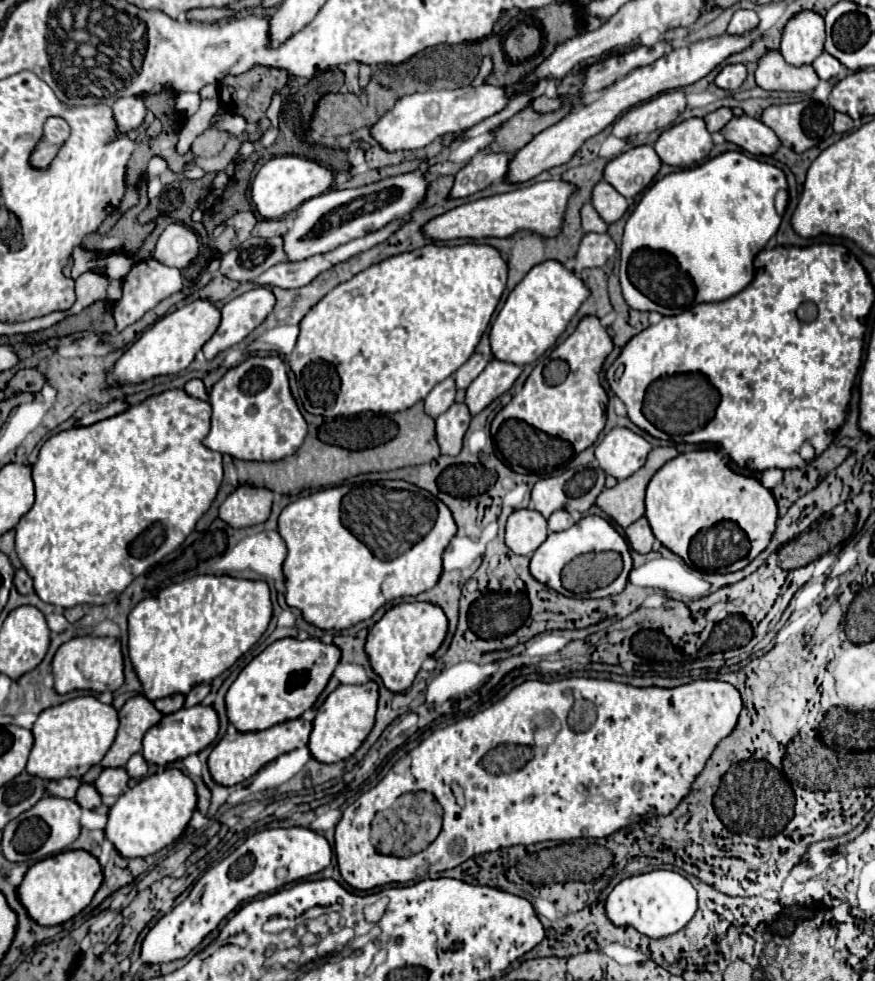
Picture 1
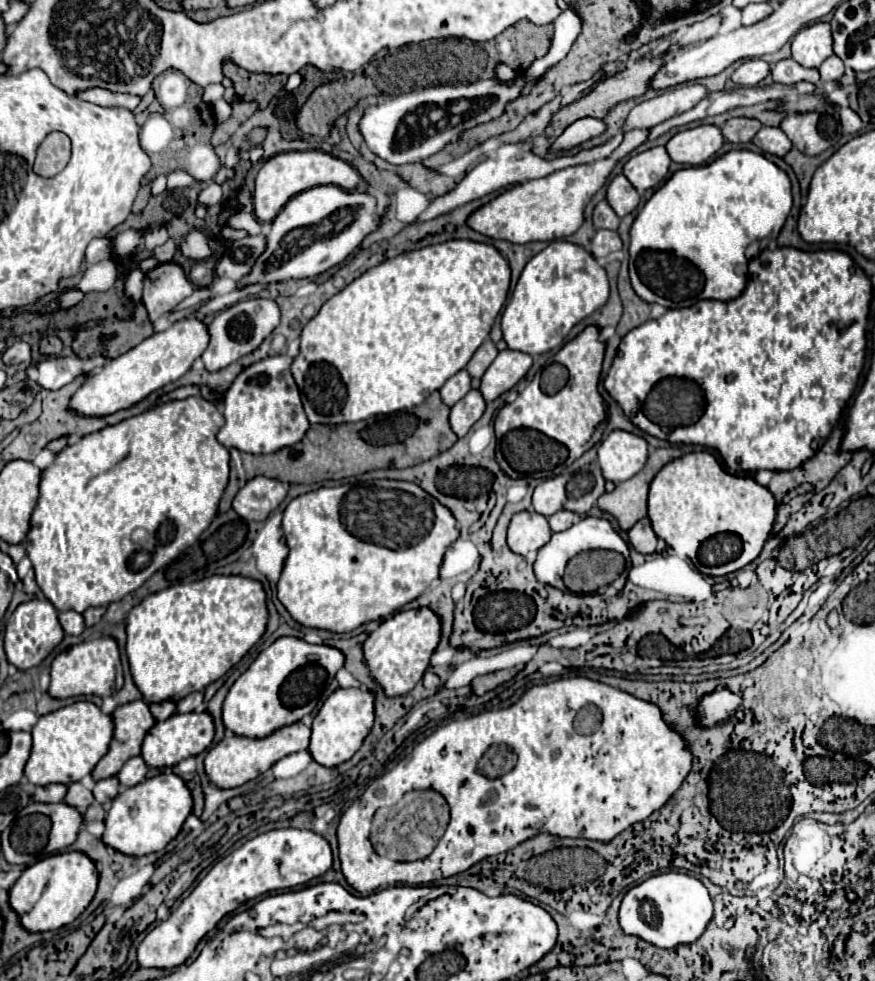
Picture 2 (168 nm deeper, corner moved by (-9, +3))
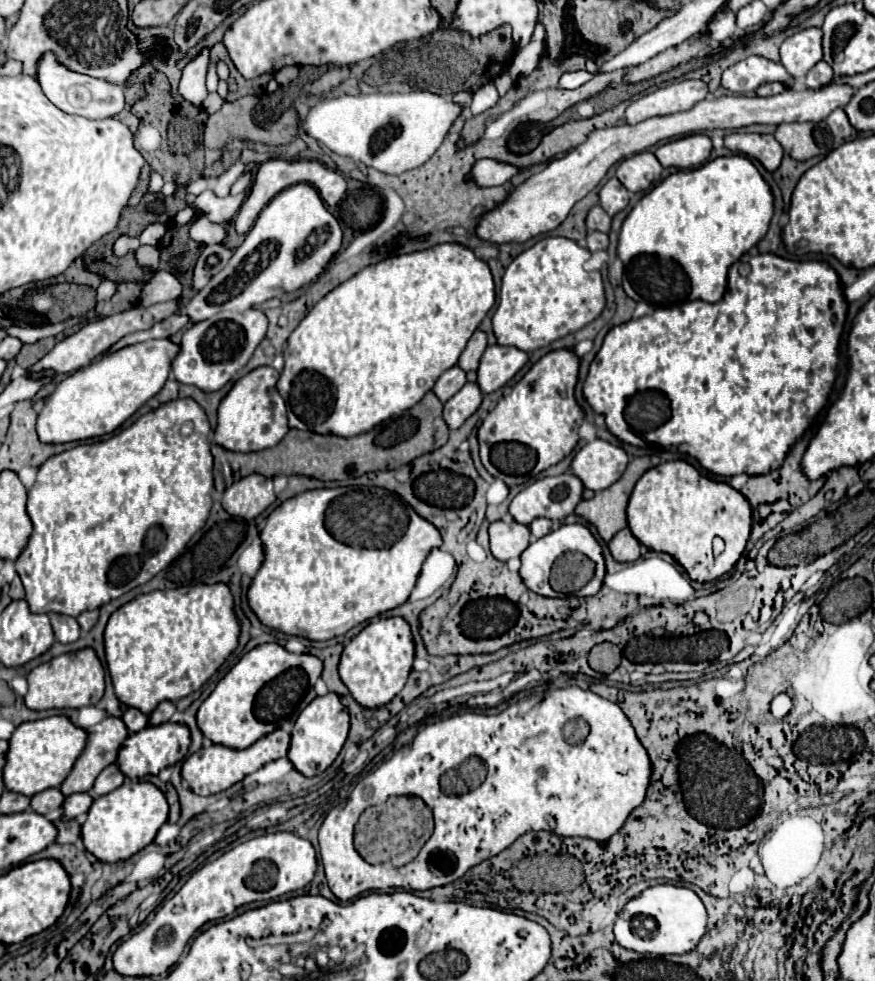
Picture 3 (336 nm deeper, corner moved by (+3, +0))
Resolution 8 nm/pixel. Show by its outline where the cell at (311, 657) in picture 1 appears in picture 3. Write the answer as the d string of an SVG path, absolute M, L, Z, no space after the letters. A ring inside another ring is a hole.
M264 643L248 651L216 685L198 709L198 727L216 745L246 749L278 729L294 715L306 693L322 673L322 661L314 655L290 653L278 643Z

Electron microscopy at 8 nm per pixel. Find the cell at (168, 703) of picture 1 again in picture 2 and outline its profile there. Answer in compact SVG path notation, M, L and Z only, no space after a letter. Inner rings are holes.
M160 702L160 704L148 704L148 708L150 708L150 714L154 716L154 720L162 722L174 714L176 704L174 702Z

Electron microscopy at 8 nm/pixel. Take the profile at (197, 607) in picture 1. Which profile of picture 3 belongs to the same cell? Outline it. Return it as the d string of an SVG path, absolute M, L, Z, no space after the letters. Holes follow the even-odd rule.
M226 583L192 585L184 591L152 591L138 595L110 615L104 643L106 663L114 683L116 697L128 705L138 707L142 713L152 713L162 701L182 699L200 689L238 647L240 623L234 613L234 595Z

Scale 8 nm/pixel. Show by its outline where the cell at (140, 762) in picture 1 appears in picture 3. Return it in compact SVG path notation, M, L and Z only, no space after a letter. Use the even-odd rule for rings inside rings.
M114 763L114 765L108 765L100 775L98 775L98 779L96 779L96 783L94 783L94 787L92 787L92 793L96 795L96 797L100 797L100 795L106 795L106 793L110 793L110 791L114 791L114 789L118 789L122 783L124 783L124 773L120 771L120 767Z

